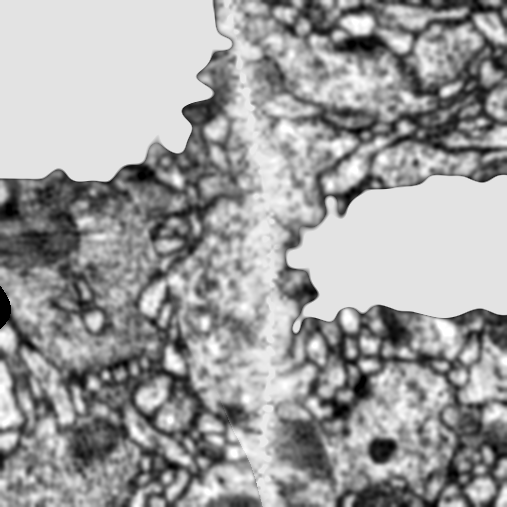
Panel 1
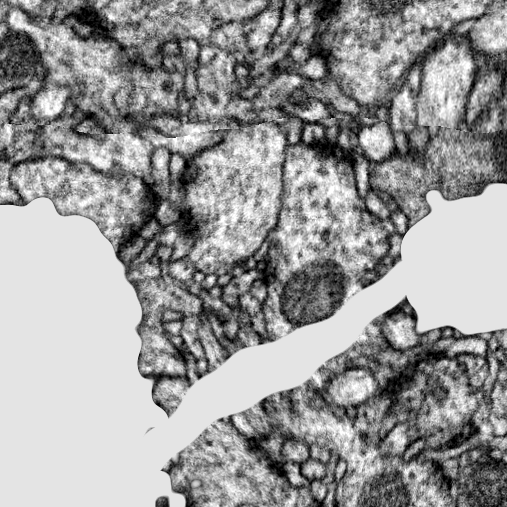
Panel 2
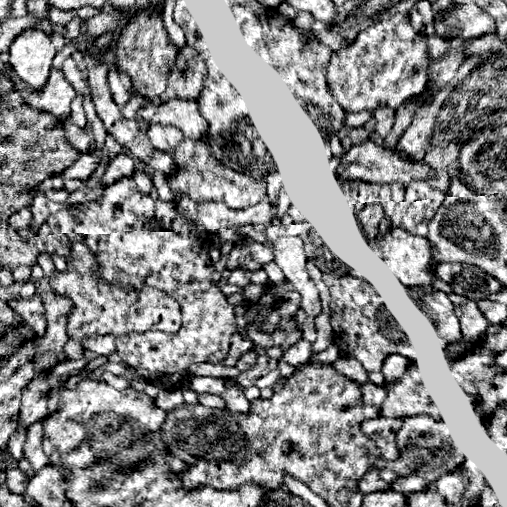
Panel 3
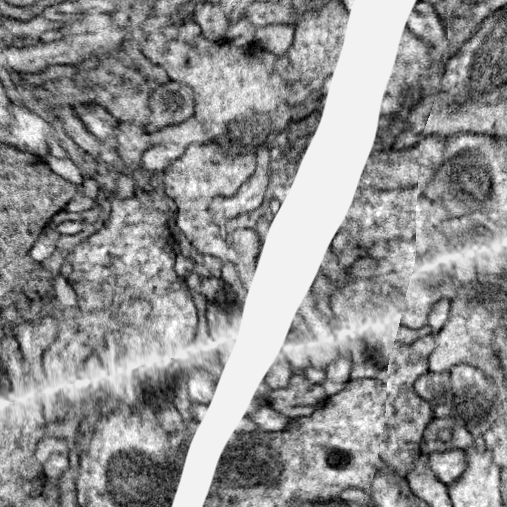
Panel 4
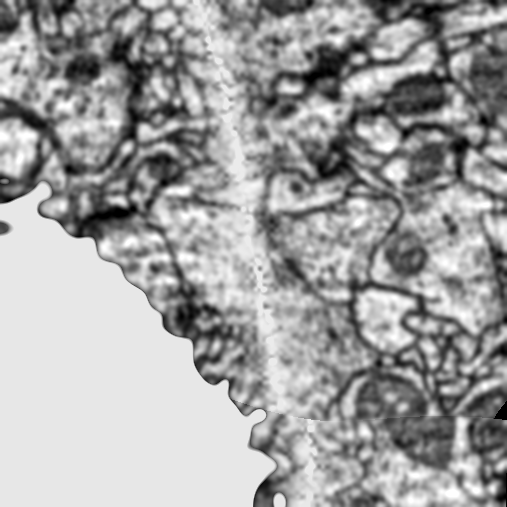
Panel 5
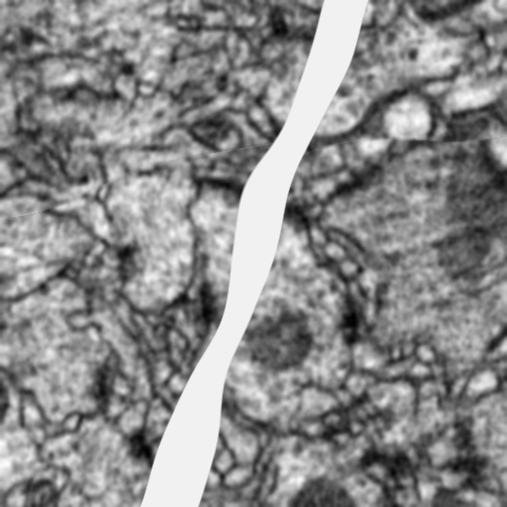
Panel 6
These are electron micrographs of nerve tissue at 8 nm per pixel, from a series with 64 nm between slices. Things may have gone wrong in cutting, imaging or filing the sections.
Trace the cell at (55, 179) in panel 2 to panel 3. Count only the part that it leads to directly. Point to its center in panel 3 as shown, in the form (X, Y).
(413, 208)

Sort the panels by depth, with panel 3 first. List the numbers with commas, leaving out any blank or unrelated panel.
3, 4, 1, 6, 5, 2

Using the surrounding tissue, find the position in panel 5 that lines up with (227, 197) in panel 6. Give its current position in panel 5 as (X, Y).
(119, 227)

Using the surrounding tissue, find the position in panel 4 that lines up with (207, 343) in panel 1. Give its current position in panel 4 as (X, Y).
(110, 311)

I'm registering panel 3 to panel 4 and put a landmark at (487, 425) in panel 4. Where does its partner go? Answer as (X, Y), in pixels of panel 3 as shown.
(442, 473)

